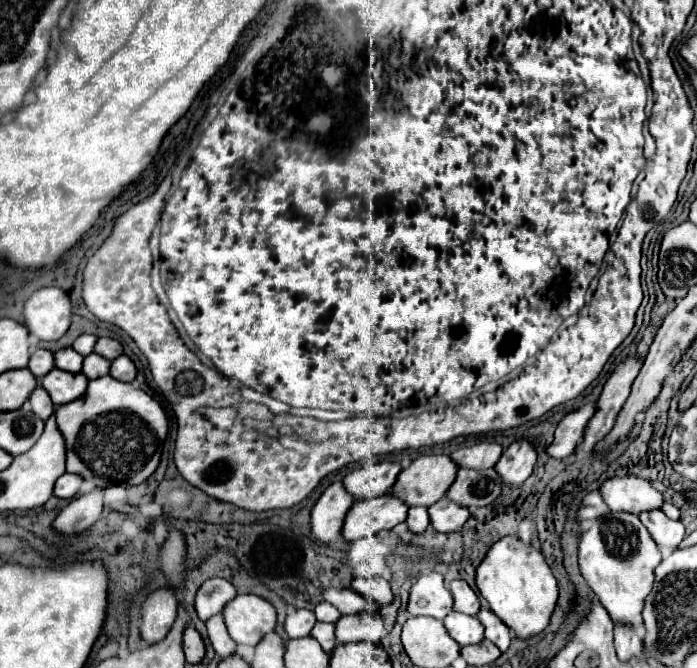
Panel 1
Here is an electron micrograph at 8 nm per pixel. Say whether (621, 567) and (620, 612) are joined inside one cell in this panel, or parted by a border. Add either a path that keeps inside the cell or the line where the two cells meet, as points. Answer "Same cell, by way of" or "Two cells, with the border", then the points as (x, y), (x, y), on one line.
Same cell, by way of (631, 595)

